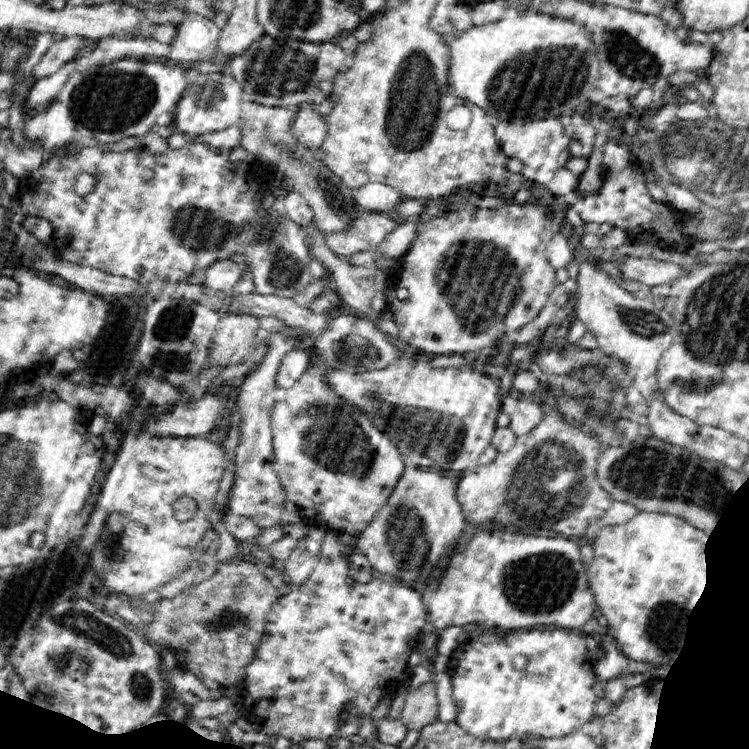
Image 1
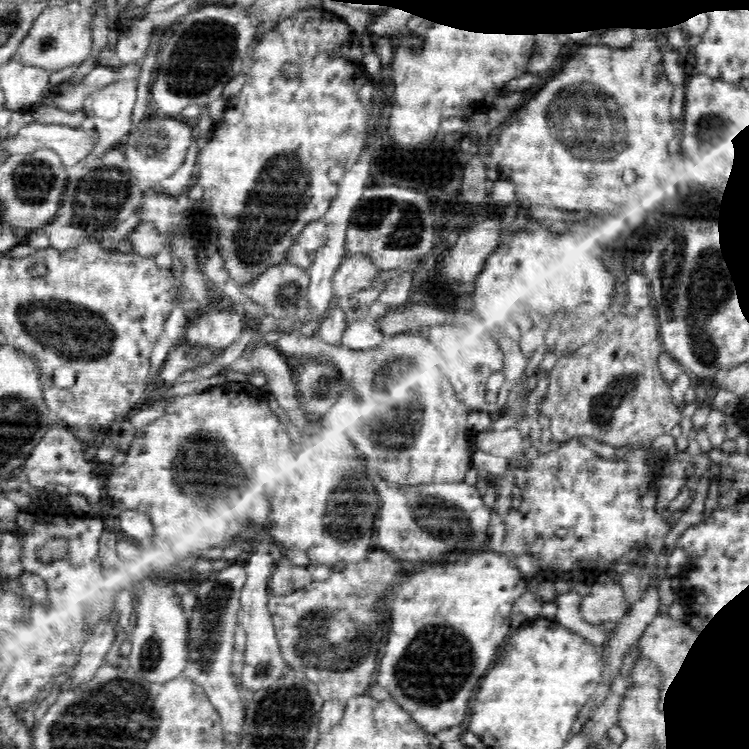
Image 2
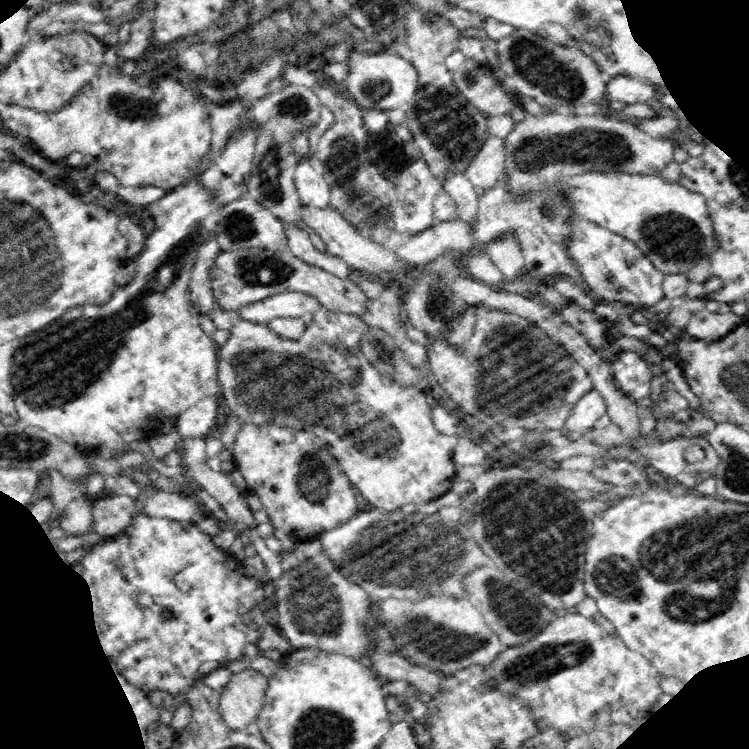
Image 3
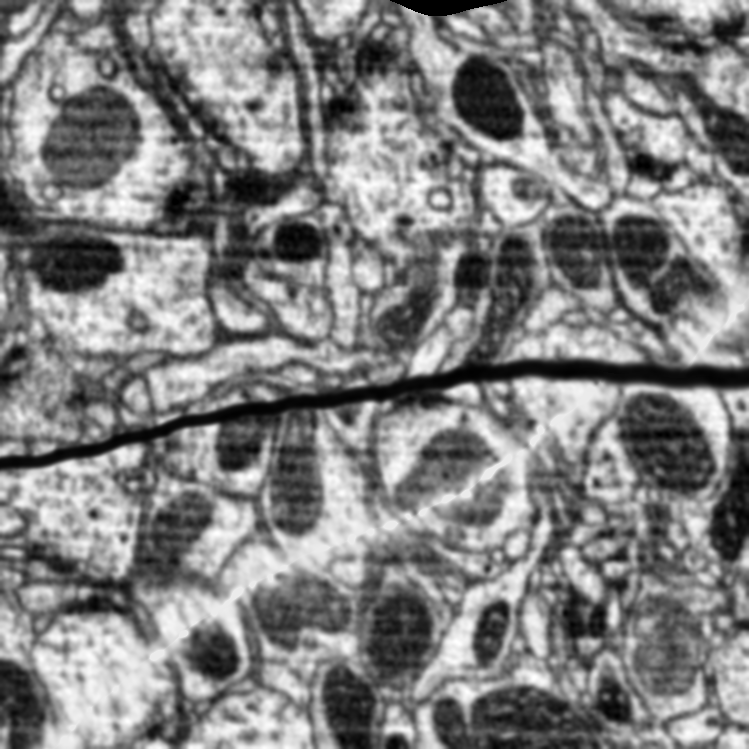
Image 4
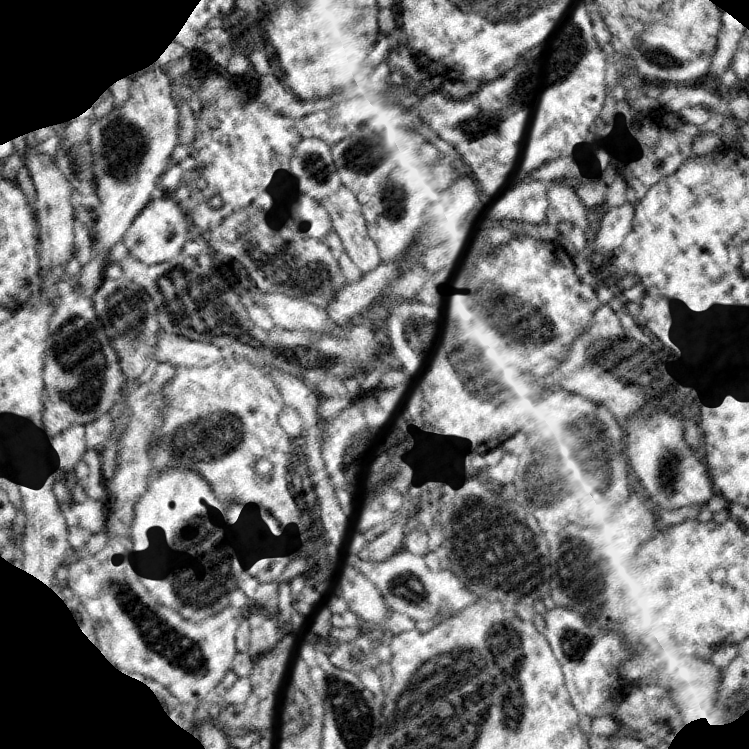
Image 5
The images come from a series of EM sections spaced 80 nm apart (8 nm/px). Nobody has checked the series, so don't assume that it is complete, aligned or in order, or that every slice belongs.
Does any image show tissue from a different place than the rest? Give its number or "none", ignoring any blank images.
none

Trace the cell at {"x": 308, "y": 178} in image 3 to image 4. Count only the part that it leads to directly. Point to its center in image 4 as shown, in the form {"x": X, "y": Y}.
{"x": 368, "y": 267}

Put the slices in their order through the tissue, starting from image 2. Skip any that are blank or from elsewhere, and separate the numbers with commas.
2, 1, 4, 5, 3

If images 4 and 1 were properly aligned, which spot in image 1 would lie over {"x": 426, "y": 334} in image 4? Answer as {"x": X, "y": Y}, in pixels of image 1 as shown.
{"x": 299, "y": 242}

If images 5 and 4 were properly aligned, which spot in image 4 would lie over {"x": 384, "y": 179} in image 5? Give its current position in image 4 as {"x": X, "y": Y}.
{"x": 291, "y": 278}

